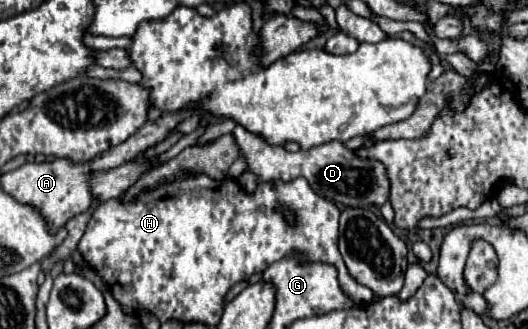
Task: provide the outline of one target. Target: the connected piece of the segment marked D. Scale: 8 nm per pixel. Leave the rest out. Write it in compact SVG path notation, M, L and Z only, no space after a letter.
M235 127L231 131L239 153L247 161L247 171L251 171L257 181L293 181L297 177L305 177L311 189L317 195L323 195L329 201L347 205L347 207L367 207L367 205L383 205L389 199L389 181L385 175L385 167L379 161L365 161L353 155L341 141L329 141L307 151L289 153L283 147L267 145L261 137L245 131L243 127Z

